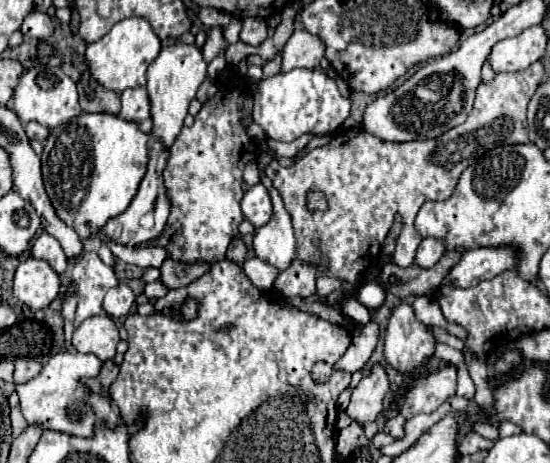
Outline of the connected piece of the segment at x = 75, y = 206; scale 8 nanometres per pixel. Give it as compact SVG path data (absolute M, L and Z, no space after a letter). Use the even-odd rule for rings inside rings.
M84 112L78 118L50 130L50 136L46 138L42 152L44 188L60 220L66 222L70 228L74 228L82 240L86 240L90 234L96 234L110 218L122 214L136 196L138 186L146 174L148 152L150 152L148 140L150 136L140 130L138 122L130 122L106 112L94 112L94 114Z

